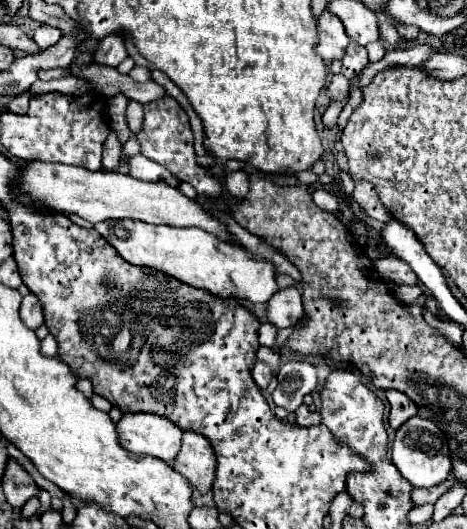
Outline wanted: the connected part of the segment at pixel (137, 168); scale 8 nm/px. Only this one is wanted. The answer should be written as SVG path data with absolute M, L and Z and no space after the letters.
M134 155L134 159L128 159L128 175L140 179L140 181L164 181L172 187L178 187L178 179L168 173L162 165L156 161L144 157L144 155Z

